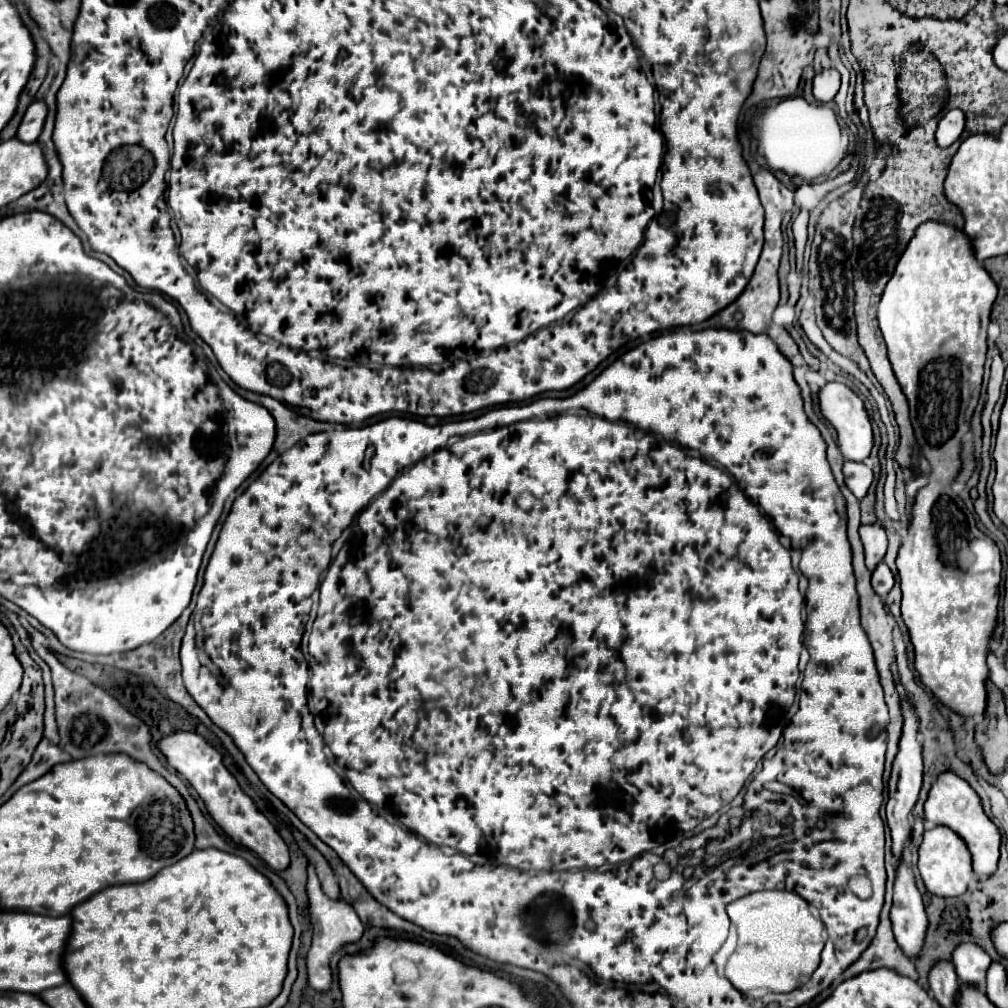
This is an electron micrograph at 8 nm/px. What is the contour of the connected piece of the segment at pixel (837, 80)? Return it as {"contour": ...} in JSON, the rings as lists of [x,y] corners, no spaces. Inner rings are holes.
{"contour":[[[823,69],[813,77],[813,95],[821,103],[833,101],[841,87],[841,75],[837,69]]]}

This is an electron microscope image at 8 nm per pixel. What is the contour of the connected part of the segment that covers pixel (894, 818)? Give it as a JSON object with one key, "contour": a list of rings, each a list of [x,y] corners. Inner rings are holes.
{"contour":[[[903,707],[903,717],[905,717],[905,723],[903,723],[903,737],[899,741],[899,755],[895,757],[893,761],[893,773],[891,773],[891,781],[889,781],[889,803],[887,803],[887,823],[889,823],[889,829],[891,829],[891,837],[893,837],[893,847],[891,847],[891,853],[893,853],[893,859],[895,863],[899,859],[903,859],[903,851],[905,851],[905,845],[909,843],[911,839],[911,831],[913,831],[913,825],[911,825],[911,811],[917,803],[917,797],[919,797],[919,789],[921,789],[921,775],[923,775],[923,763],[921,763],[921,745],[917,741],[917,715],[913,713],[911,707]]]}

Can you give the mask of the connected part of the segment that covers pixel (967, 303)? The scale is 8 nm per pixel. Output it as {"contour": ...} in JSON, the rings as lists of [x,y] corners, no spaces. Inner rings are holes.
{"contour":[[[927,221],[915,229],[915,235],[907,243],[899,265],[895,267],[883,291],[877,315],[895,377],[909,399],[915,437],[921,445],[923,457],[927,457],[931,463],[931,483],[917,493],[913,519],[909,523],[909,535],[899,547],[897,555],[897,569],[903,591],[901,617],[909,629],[909,637],[915,649],[915,669],[921,683],[945,707],[963,717],[975,719],[981,719],[987,709],[987,655],[991,651],[989,643],[997,627],[1001,559],[995,547],[995,561],[991,567],[983,571],[973,567],[975,553],[971,551],[971,541],[983,533],[977,531],[973,513],[965,507],[961,497],[951,491],[951,481],[955,479],[961,465],[961,437],[971,427],[971,415],[981,393],[987,353],[987,325],[995,297],[997,285],[987,269],[977,261],[971,239],[961,229],[951,227],[951,223]]]}

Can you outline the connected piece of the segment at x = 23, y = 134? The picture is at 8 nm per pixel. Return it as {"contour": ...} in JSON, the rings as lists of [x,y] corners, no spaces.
{"contour":[[[33,101],[29,105],[29,109],[25,111],[25,117],[17,129],[17,139],[23,143],[33,143],[37,141],[41,129],[43,129],[43,121],[47,115],[47,105],[43,101]]]}

